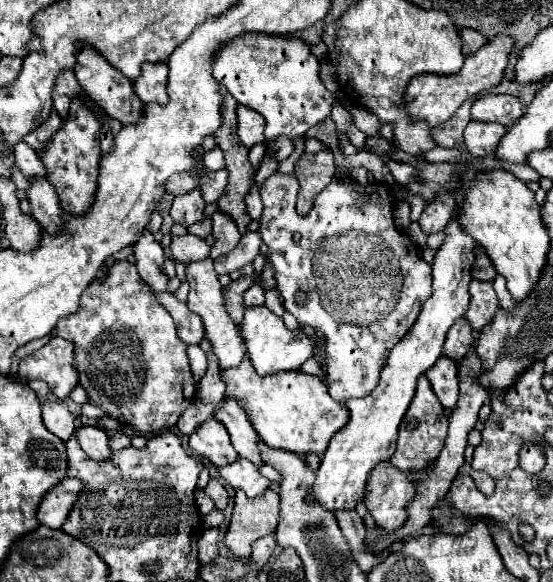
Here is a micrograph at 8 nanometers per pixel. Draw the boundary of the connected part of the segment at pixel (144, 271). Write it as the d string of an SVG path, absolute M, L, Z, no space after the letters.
M142 231L140 239L134 243L136 267L140 277L150 285L154 295L168 291L168 277L164 273L164 251L158 241L148 231Z

